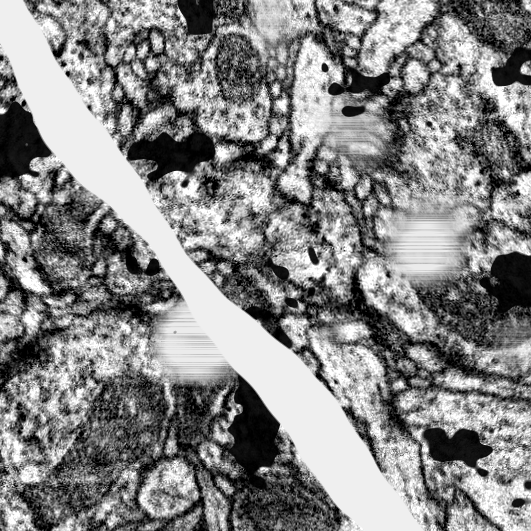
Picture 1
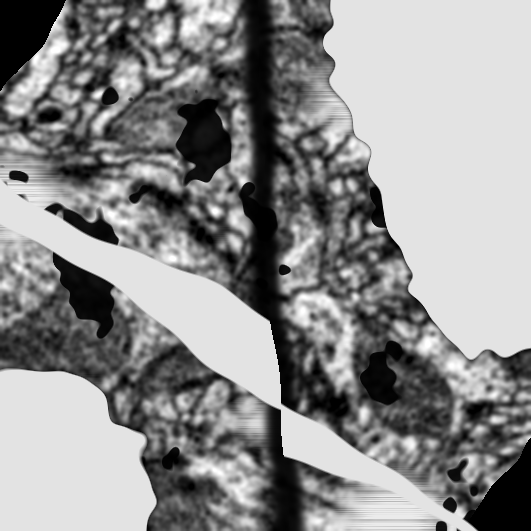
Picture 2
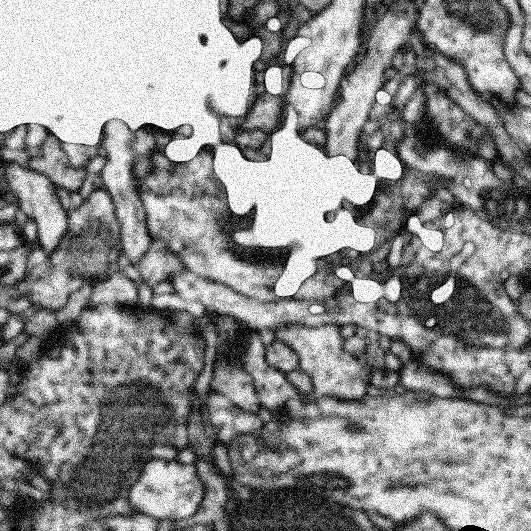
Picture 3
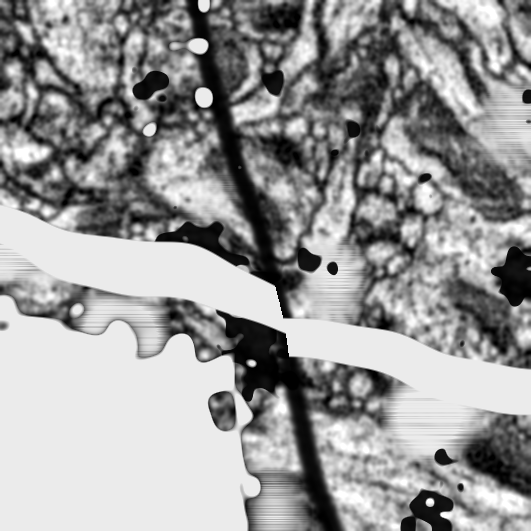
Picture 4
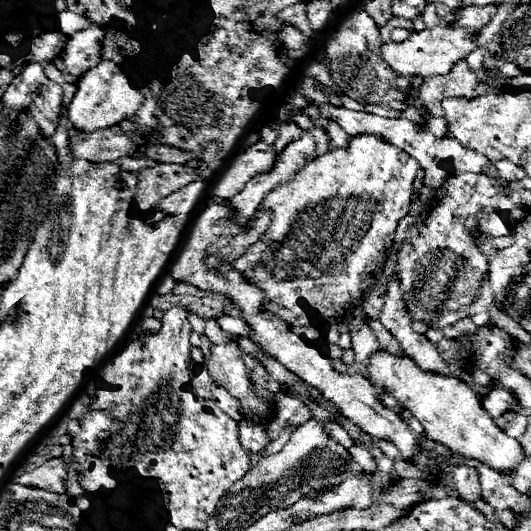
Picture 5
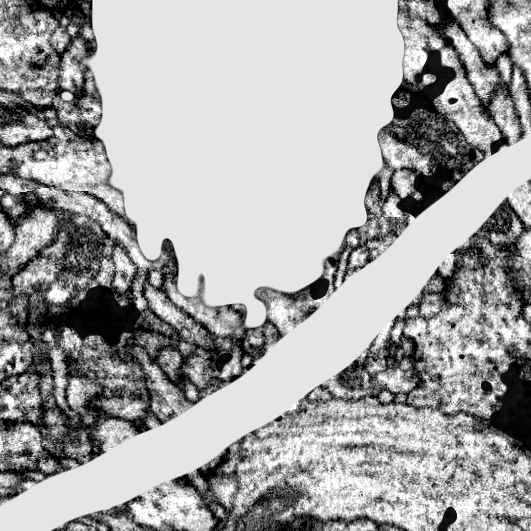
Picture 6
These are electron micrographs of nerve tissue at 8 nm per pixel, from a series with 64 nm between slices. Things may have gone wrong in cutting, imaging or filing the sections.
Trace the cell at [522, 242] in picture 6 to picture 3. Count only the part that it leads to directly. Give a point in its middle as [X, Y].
[450, 307]

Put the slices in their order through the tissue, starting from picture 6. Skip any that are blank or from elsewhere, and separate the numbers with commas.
6, 4, 5, 3, 2, 1

